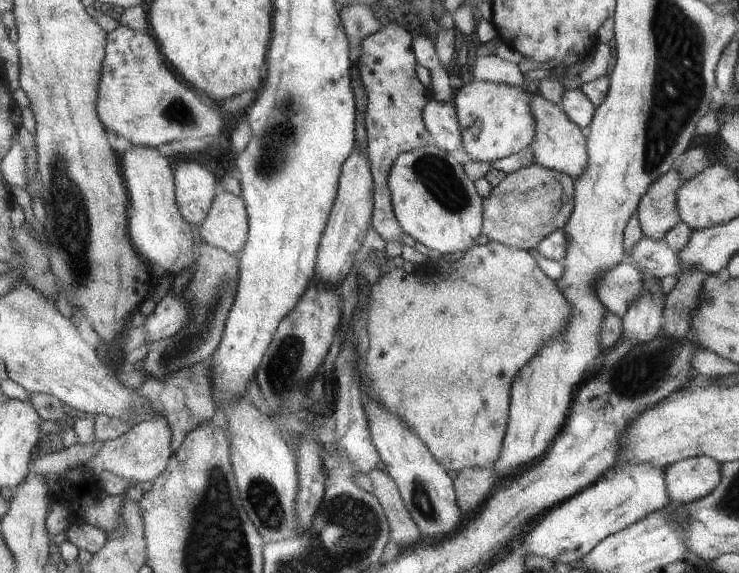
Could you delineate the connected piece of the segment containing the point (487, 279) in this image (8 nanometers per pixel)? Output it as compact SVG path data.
M489 241L485 245L480 245L469 249L465 255L454 262L446 262L444 259L437 263L429 263L425 266L418 266L415 272L408 274L403 269L395 269L385 273L379 282L371 288L371 298L369 298L369 318L367 318L367 334L371 338L371 350L367 352L367 370L365 370L365 390L369 398L379 398L383 406L391 408L393 414L399 414L423 438L423 442L430 447L431 454L442 463L443 468L449 472L463 472L466 468L481 467L493 470L493 466L499 466L499 458L502 457L503 442L506 441L507 426L511 420L511 391L514 380L518 374L530 364L543 346L547 345L547 340L559 338L561 334L567 332L573 318L573 308L571 302L567 300L556 280L551 280L543 273L539 264L531 257L526 250L520 248L507 248L499 242Z

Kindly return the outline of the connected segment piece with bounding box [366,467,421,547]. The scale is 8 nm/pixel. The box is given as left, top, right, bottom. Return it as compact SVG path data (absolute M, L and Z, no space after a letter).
M383 467L372 470L366 474L372 482L373 494L379 498L387 518L391 524L391 539L399 546L413 546L421 538L419 524L415 522L412 514L409 514L403 496L399 492L395 480L385 471Z

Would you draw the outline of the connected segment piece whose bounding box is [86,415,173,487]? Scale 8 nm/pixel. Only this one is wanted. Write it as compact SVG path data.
M158 415L153 420L145 420L135 425L129 434L107 441L100 451L87 462L86 467L91 471L109 470L109 472L121 476L123 480L127 480L131 487L159 478L167 470L171 457L173 457L171 428L169 428L166 417Z

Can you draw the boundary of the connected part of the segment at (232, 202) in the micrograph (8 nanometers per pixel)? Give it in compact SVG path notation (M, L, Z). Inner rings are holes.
M220 189L206 221L199 226L203 241L241 256L250 234L250 218L243 197Z

